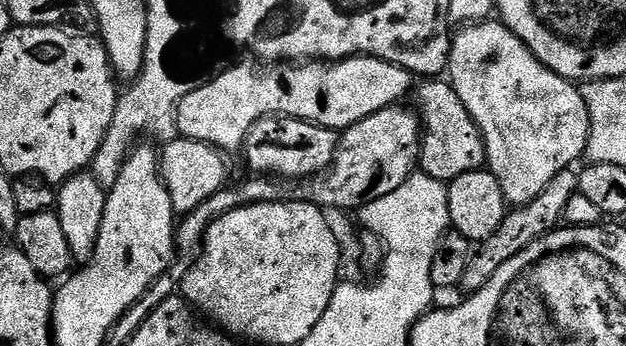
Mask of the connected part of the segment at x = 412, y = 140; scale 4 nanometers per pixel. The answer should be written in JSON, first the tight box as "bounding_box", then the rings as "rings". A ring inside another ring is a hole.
{"bounding_box":[173,104,423,276],"rings":[[[403,104],[390,106],[373,116],[365,116],[365,120],[342,131],[339,147],[331,165],[314,178],[290,182],[280,181],[274,176],[251,176],[248,182],[241,183],[239,187],[235,187],[234,184],[224,186],[212,198],[205,200],[205,204],[193,208],[193,212],[182,215],[175,236],[177,257],[173,263],[174,273],[177,272],[176,275],[179,276],[186,274],[202,247],[208,226],[222,214],[233,212],[239,206],[290,200],[314,202],[316,206],[328,211],[357,212],[365,204],[381,200],[381,196],[389,196],[389,192],[401,188],[401,184],[405,184],[405,180],[409,180],[409,176],[416,173],[419,166],[419,149],[423,146],[421,119],[414,109],[406,110],[405,107]]]}

